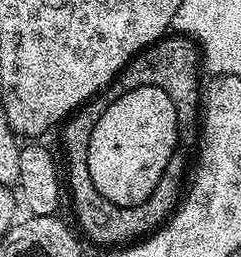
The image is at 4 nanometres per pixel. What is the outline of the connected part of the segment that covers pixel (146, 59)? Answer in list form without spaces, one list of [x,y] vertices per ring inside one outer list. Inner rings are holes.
[[[169,35],[158,42],[139,51],[123,67],[95,98],[90,100],[94,106],[100,106],[100,114],[109,109],[109,105],[118,97],[123,97],[127,91],[135,88],[159,88],[169,95],[174,109],[177,110],[178,145],[175,150],[183,153],[185,158],[194,156],[198,141],[198,123],[201,119],[201,83],[199,87],[199,67],[201,71],[201,53],[194,40],[186,36]]]

